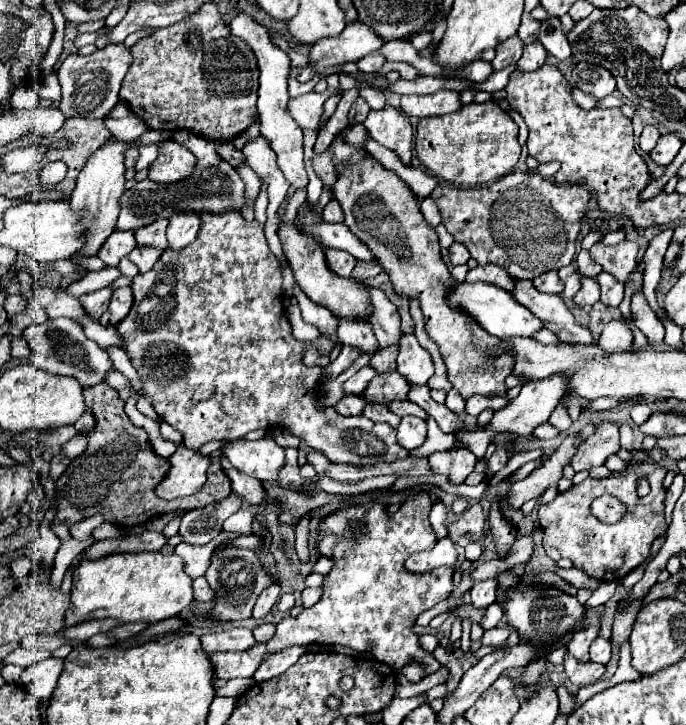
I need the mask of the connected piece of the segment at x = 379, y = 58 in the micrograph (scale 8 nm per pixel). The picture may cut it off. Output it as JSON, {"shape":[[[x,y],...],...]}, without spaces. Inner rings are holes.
{"shape":[[[373,52],[373,54],[367,54],[365,58],[361,58],[361,60],[357,62],[357,68],[359,68],[361,74],[373,74],[373,72],[377,72],[383,64],[385,64],[385,56],[379,54],[379,52]]]}

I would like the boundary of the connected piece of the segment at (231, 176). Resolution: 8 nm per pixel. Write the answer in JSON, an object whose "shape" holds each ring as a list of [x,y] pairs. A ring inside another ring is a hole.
{"shape":[[[179,130],[169,136],[169,140],[177,140],[187,150],[197,156],[197,168],[193,174],[179,184],[155,184],[151,180],[137,182],[131,190],[125,190],[121,196],[121,214],[119,214],[119,230],[137,230],[147,226],[159,218],[171,218],[177,212],[241,212],[245,206],[245,184],[241,176],[217,154],[215,144],[195,136],[187,130]]]}

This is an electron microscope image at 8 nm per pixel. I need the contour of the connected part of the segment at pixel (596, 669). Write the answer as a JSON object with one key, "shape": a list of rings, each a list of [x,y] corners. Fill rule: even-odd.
{"shape":[[[565,652],[563,666],[565,666],[565,674],[569,676],[569,680],[577,686],[587,686],[591,682],[597,682],[605,674],[605,666],[595,664],[595,662],[581,664],[573,656],[569,656],[569,652]]]}

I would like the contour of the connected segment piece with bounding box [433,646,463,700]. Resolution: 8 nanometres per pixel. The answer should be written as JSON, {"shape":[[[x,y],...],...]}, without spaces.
{"shape":[[[437,648],[435,652],[433,652],[433,656],[441,662],[441,666],[445,666],[447,670],[449,670],[449,680],[447,680],[447,694],[443,696],[443,700],[447,700],[453,692],[455,692],[455,688],[457,688],[457,684],[461,682],[461,676],[463,676],[463,668],[461,668],[461,662],[453,656],[453,654],[449,654],[445,648]]]}

